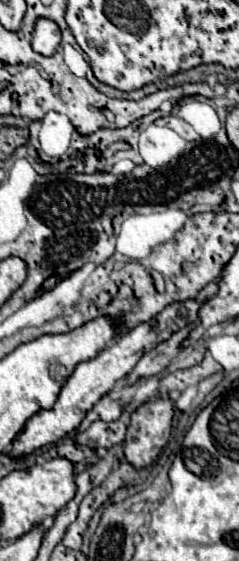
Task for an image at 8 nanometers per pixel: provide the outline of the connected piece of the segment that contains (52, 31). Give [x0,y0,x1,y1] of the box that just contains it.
[32,18,60,56]

